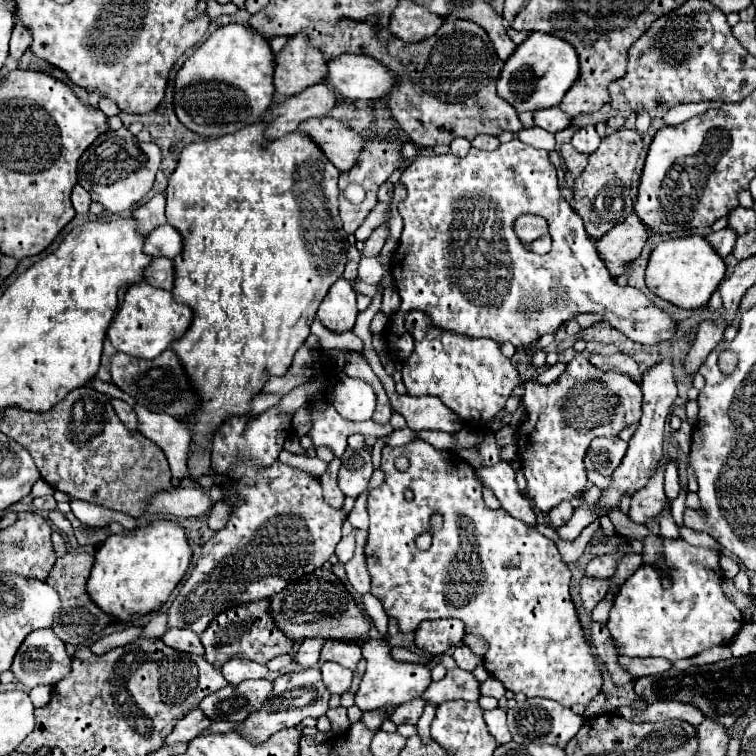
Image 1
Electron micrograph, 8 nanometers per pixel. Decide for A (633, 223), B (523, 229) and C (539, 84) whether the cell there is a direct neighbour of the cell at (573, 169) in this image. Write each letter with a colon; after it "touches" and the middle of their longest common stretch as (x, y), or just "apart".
A: apart
B: apart
C: apart

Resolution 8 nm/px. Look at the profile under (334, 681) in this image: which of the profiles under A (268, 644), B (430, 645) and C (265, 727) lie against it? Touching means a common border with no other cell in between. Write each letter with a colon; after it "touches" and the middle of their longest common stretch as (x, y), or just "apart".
A: apart
B: apart
C: touches (324, 682)

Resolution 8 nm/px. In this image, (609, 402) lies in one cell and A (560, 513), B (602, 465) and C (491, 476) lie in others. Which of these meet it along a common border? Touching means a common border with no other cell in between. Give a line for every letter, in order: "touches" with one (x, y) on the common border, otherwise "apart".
A: touches (558, 504)
B: touches (590, 445)
C: touches (529, 500)

